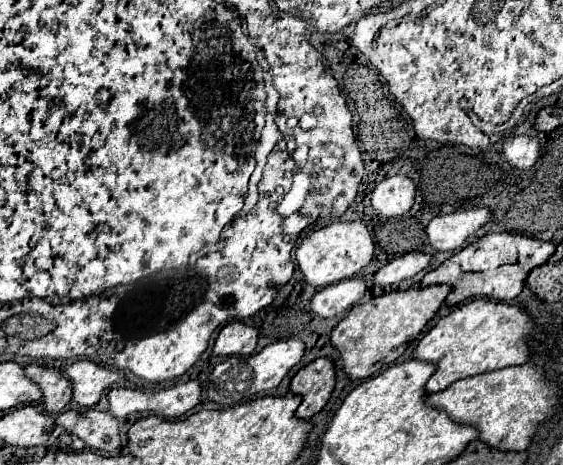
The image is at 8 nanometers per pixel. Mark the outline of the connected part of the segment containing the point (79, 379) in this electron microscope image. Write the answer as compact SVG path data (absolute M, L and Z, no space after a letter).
M75 361L65 369L63 375L69 379L73 389L71 401L79 403L81 407L95 405L105 389L123 381L123 375L119 371L99 367L91 361Z

